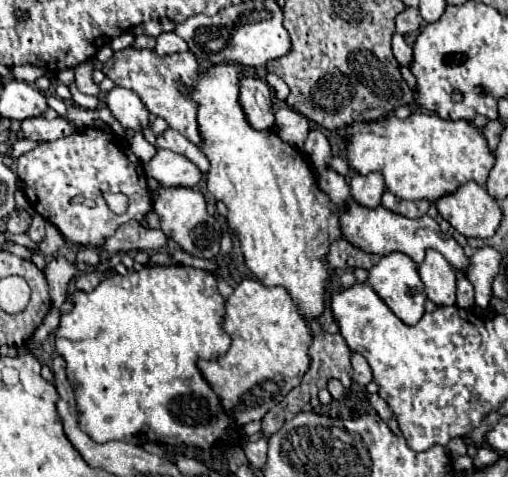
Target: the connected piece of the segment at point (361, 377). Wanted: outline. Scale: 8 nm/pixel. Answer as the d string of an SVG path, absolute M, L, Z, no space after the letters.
M353 354L351 364L353 364L353 380L361 386L367 386L371 382L371 368L367 360L361 354Z

